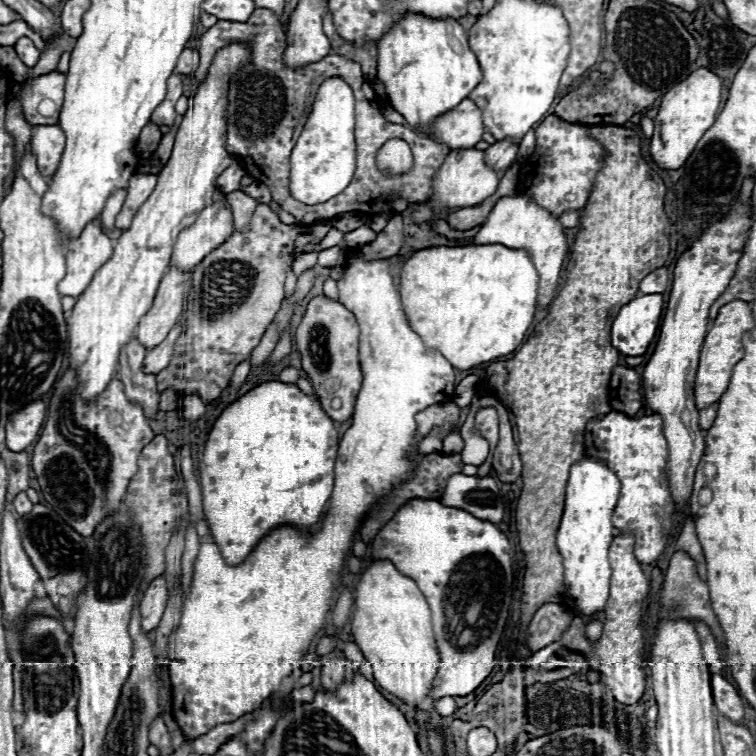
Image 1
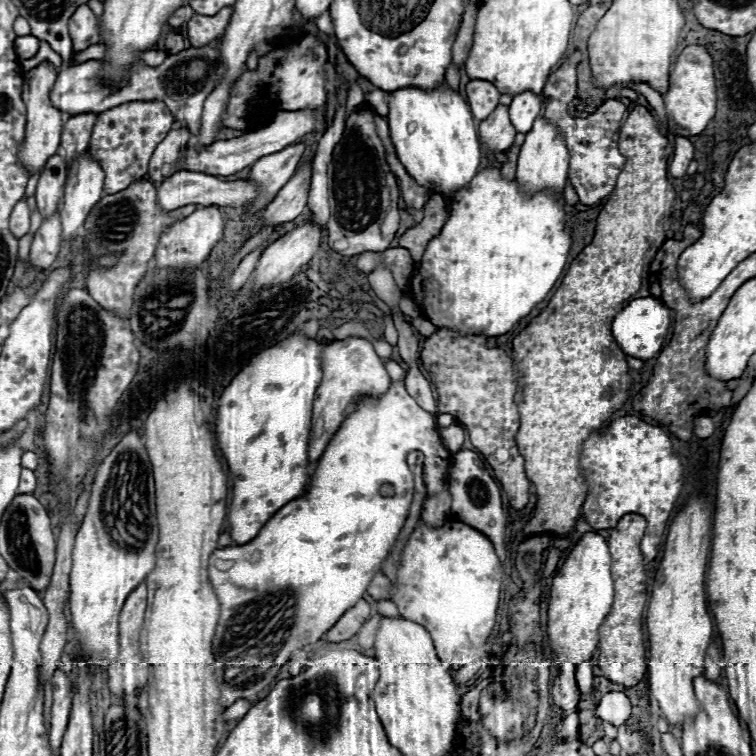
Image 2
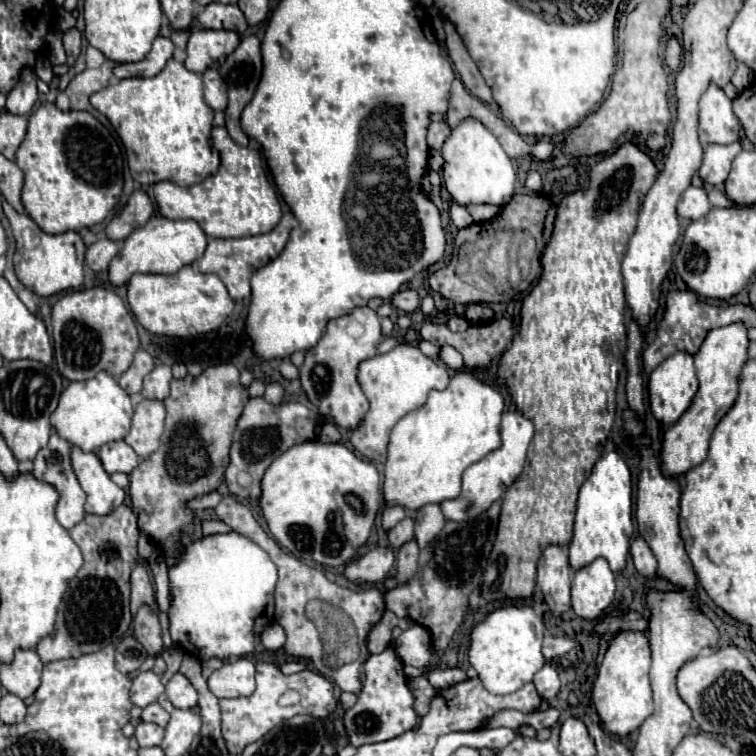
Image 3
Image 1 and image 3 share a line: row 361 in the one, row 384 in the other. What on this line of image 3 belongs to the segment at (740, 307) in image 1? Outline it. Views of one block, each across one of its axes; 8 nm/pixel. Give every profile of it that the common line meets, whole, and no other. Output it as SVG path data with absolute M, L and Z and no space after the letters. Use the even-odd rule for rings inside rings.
M742 322L726 324L708 332L702 348L694 356L696 376L700 380L700 390L692 402L692 406L682 414L682 418L670 426L662 440L660 460L662 472L668 476L678 478L680 474L688 472L690 468L704 462L710 446L712 432L716 424L726 416L726 412L734 406L740 390L740 374L744 364L748 362L748 328Z

